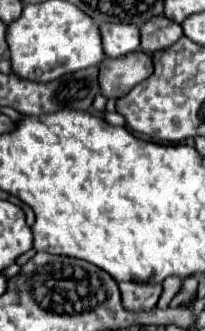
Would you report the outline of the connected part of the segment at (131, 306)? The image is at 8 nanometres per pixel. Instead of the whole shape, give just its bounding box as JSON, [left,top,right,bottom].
[119,282,161,310]

